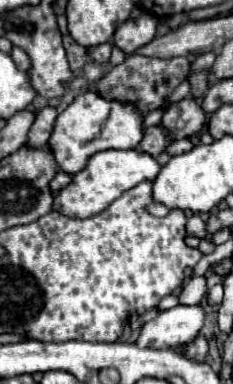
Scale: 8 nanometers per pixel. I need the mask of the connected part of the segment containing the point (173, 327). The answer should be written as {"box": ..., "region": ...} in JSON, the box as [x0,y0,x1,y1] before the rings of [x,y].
{"box":[137,306,203,350],"region":[[[175,306],[167,312],[157,314],[153,320],[143,324],[137,338],[139,348],[169,350],[191,342],[203,328],[203,308],[201,306]]]}

